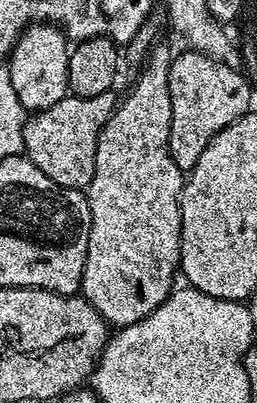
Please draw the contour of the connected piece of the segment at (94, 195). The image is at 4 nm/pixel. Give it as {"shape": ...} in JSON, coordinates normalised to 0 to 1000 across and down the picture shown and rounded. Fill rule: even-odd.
{"shape":[[[595,112],[568,151],[556,156],[553,171],[560,176],[533,189],[529,206],[514,213],[514,226],[486,243],[475,243],[475,251],[451,266],[451,275],[436,280],[428,298],[397,318],[397,328],[381,337],[381,367],[366,387],[366,447],[350,447],[350,457],[335,467],[358,573],[342,588],[342,623],[335,625],[335,655],[311,697],[311,720],[319,722],[319,737],[405,787],[409,799],[436,814],[479,814],[521,804],[537,794],[584,784],[584,774],[615,767],[654,742],[654,732],[669,727],[677,717],[669,697],[693,690],[700,665],[700,489],[716,474],[724,432],[720,424],[693,417],[693,407],[677,407],[654,365],[654,350],[661,347],[661,278],[669,275],[654,191],[661,189],[661,159],[677,134],[673,127],[661,129],[646,117],[623,112]]]}

